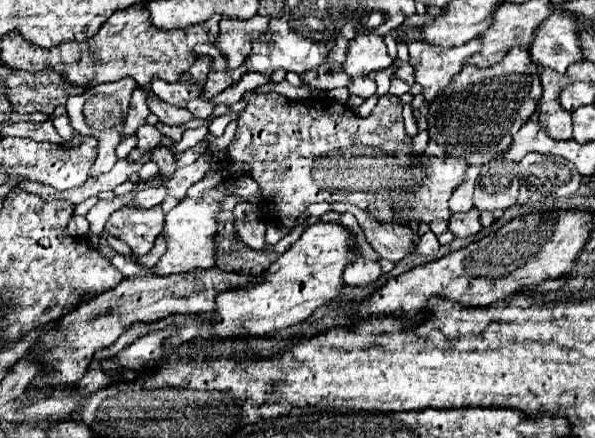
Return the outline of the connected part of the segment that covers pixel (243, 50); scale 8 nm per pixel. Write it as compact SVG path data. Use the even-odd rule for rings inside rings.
M223 16L219 22L219 36L215 38L215 46L221 50L221 54L227 58L227 68L239 68L245 58L251 52L251 42L257 40L257 36L265 34L265 28L269 26L267 16L253 16L249 20L229 18Z

